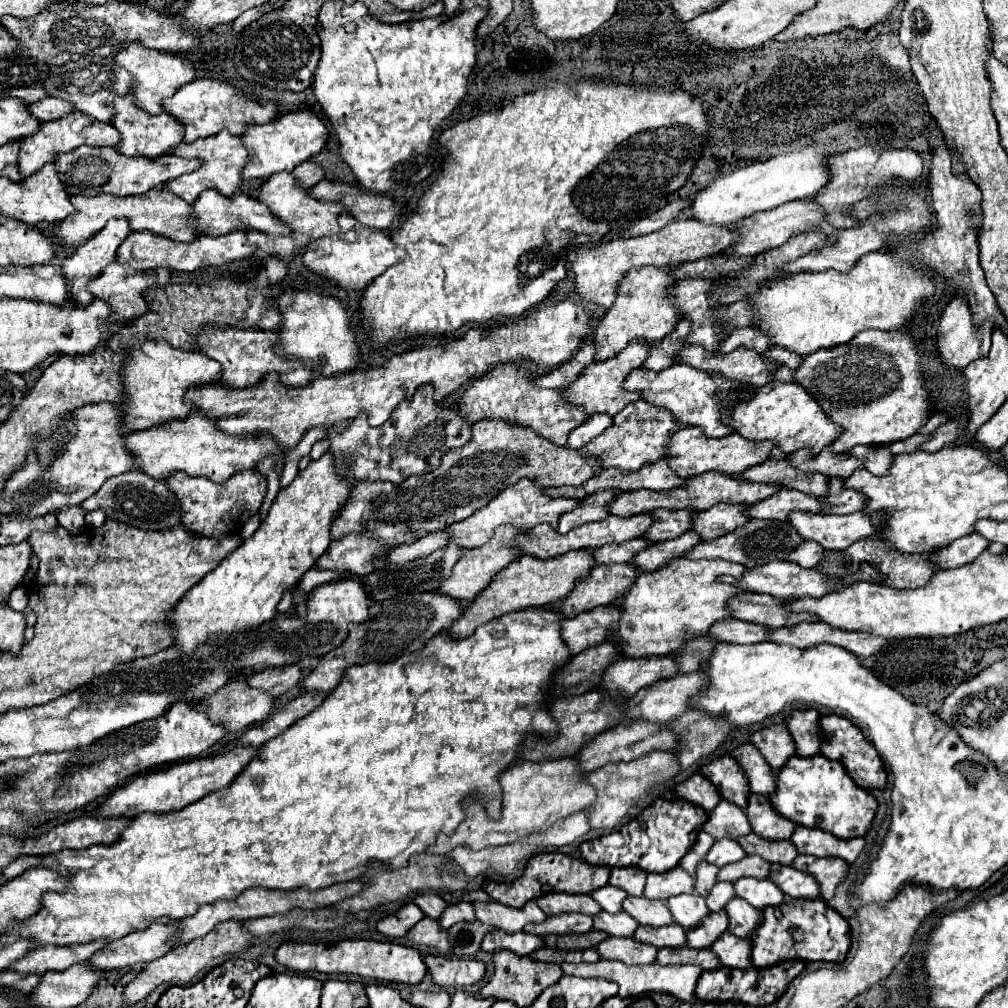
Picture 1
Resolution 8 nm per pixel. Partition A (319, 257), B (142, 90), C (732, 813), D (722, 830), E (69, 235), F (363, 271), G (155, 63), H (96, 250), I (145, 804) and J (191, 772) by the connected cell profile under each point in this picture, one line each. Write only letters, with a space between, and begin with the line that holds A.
A F
B G
C D
E
H
I J

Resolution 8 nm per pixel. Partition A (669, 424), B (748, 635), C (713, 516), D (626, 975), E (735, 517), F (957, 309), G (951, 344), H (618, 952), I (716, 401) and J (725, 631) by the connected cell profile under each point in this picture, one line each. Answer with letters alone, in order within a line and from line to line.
A
B J
C E
D
F G
H
I

